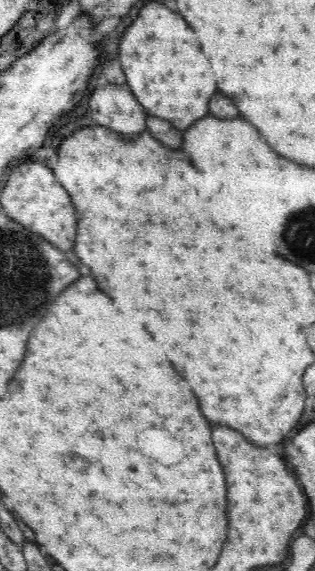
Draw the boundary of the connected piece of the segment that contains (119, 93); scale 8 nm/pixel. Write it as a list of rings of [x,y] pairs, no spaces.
[[[126,84],[98,85],[88,101],[88,115],[104,127],[114,127],[126,135],[146,131],[146,113]]]

